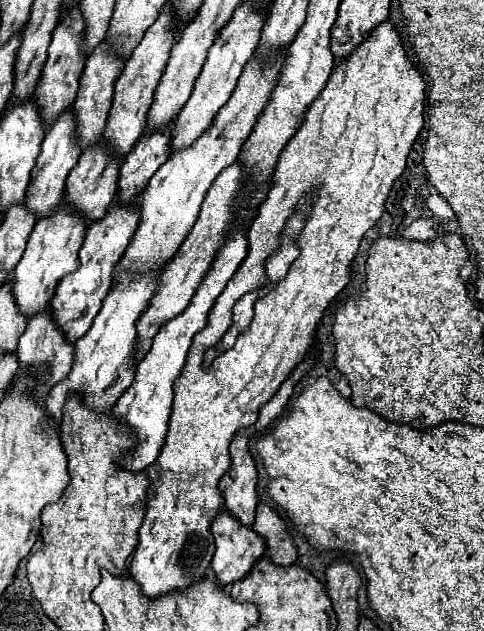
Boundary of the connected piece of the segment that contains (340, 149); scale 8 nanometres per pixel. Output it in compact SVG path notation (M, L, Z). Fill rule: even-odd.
M384 21L358 49L354 49L350 57L334 67L328 85L308 107L302 127L284 147L276 165L274 185L250 225L248 255L210 309L208 325L194 335L186 365L180 377L174 381L174 403L166 443L158 459L146 469L150 477L150 485L146 489L146 515L140 527L140 545L132 555L128 573L148 599L156 599L172 591L184 591L206 575L214 555L210 523L224 509L222 493L218 493L218 481L230 467L228 445L238 429L256 423L260 407L274 397L296 365L304 361L316 337L316 325L320 323L324 309L348 285L360 239L384 213L384 201L394 181L404 173L406 157L424 125L424 93L426 83L414 69L412 61L408 61L398 31L394 29L392 21ZM312 191L316 191L316 195L310 201L312 207L304 221L304 229L296 239L296 245L300 247L298 259L290 265L288 275L254 303L254 319L250 327L238 335L236 345L218 353L212 365L204 369L204 353L210 347L216 347L224 333L232 327L232 307L236 299L240 299L244 293L258 291L268 285L264 263L278 251L284 225L288 217L296 213L298 201L310 197Z

